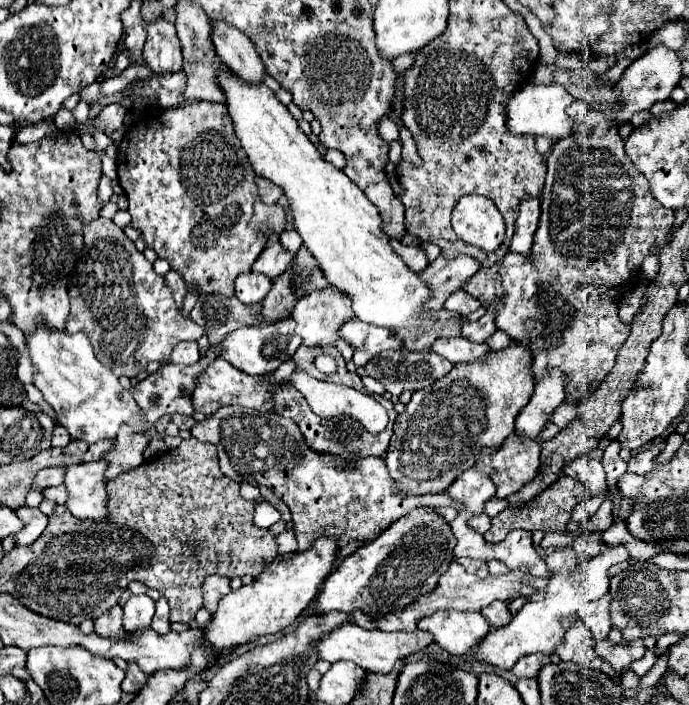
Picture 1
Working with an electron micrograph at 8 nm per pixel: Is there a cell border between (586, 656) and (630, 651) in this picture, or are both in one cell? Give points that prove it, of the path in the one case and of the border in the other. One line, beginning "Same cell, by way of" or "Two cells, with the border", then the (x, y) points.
Two cells, with the border (595, 648), (597, 656), (599, 656), (599, 658), (602, 658), (605, 662), (608, 662), (608, 665), (611, 665), (611, 668), (615, 671), (617, 678)

